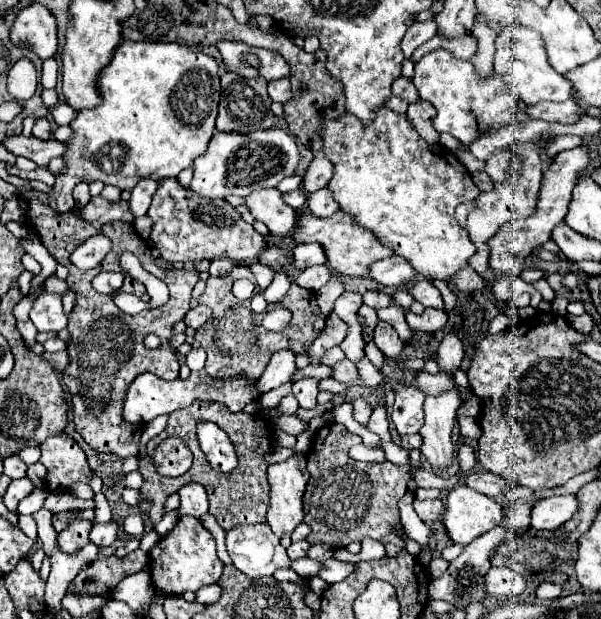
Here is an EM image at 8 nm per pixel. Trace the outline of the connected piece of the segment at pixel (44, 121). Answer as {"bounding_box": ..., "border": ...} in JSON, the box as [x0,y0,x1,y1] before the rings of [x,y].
{"bounding_box":[33,118,53,140],"border":[[[37,118],[37,120],[35,120],[35,126],[33,126],[33,136],[43,138],[43,140],[49,140],[49,138],[51,138],[51,132],[53,132],[53,128],[51,128],[49,118]]]}

